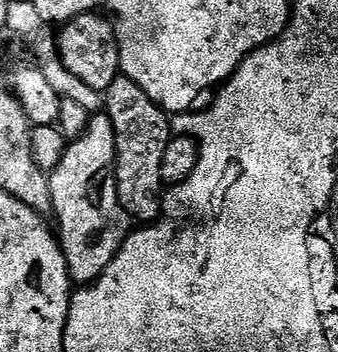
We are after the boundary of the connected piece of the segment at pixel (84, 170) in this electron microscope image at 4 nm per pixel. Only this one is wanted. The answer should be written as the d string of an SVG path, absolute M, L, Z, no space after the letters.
M105 114L91 115L90 124L80 138L69 141L66 145L64 158L54 172L49 173L50 193L52 194L52 216L58 219L56 235L62 252L66 255L66 265L70 271L70 279L75 285L85 286L93 284L100 274L116 258L122 248L122 243L132 231L130 216L118 201L118 183L114 177L114 163L116 162L116 134L109 116Z

